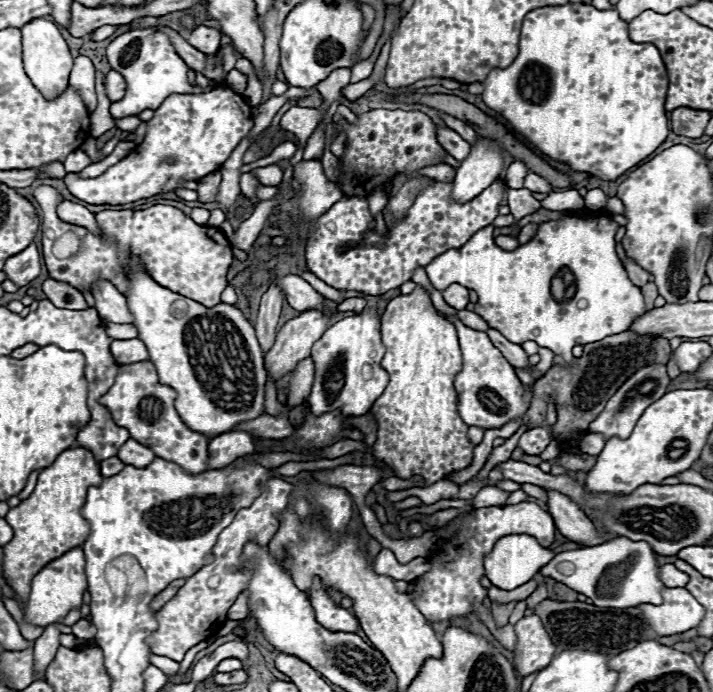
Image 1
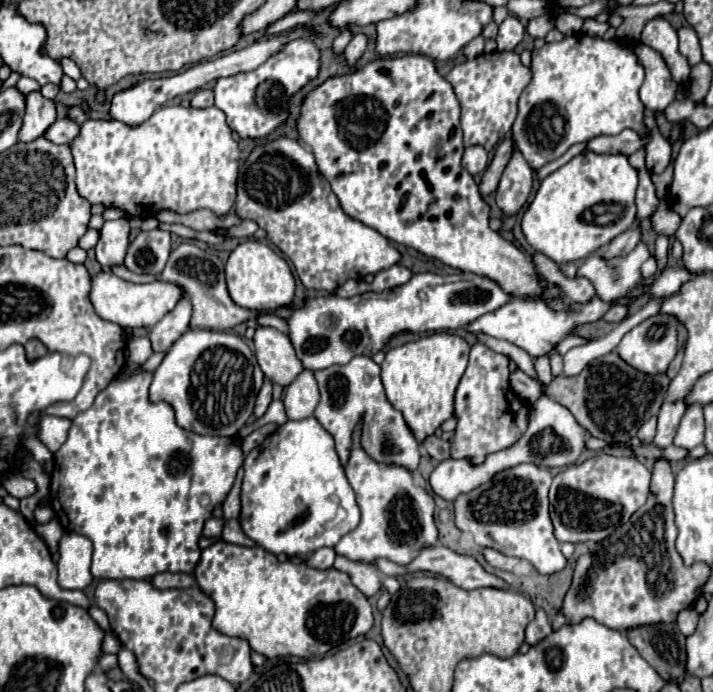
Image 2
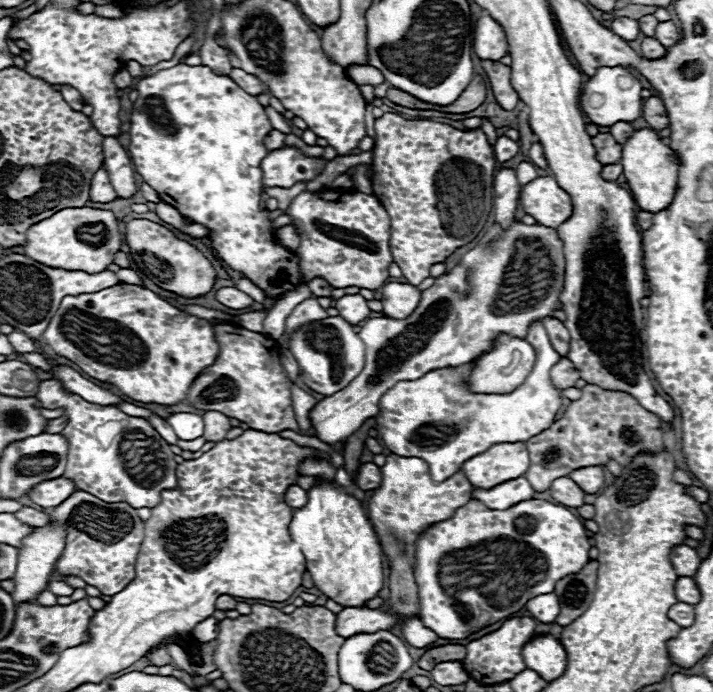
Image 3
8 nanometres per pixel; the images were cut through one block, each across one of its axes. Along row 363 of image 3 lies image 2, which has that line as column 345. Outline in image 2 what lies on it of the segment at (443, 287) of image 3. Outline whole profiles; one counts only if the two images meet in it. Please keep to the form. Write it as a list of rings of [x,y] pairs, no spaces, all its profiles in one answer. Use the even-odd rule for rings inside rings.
[[[356,356],[344,366],[330,366],[316,370],[314,378],[320,388],[320,402],[314,410],[314,418],[322,428],[334,436],[336,452],[340,462],[348,462],[348,450],[352,450],[352,430],[362,424],[360,446],[376,458],[376,462],[392,462],[394,466],[404,466],[406,470],[416,470],[420,462],[420,446],[408,428],[404,416],[388,402],[384,386],[380,380],[380,366],[368,356]]]

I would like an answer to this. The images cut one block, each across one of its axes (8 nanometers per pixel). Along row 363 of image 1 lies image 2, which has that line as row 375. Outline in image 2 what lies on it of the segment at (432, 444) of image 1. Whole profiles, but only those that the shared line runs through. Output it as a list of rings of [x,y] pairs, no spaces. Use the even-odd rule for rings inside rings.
[[[434,332],[386,352],[382,362],[386,396],[390,404],[402,412],[406,424],[420,444],[452,416],[454,392],[466,370],[468,352],[470,344],[464,338],[448,332]]]

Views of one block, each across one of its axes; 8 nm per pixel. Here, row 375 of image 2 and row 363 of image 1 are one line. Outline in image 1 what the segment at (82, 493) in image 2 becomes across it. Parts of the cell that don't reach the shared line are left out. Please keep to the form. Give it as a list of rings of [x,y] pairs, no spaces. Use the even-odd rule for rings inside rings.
[[[152,362],[122,364],[114,386],[100,398],[100,404],[112,412],[114,422],[130,432],[130,438],[154,450],[156,456],[176,462],[188,474],[202,474],[208,470],[208,442],[200,432],[190,430],[174,410],[176,392],[160,384]]]

